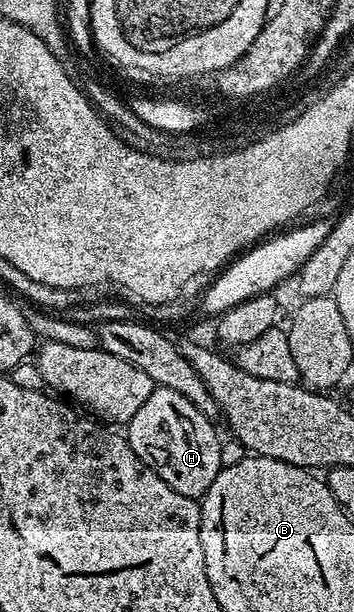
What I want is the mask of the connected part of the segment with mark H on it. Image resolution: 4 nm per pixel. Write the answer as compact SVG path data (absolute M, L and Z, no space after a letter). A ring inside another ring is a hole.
M155 387L154 393L136 410L124 435L132 450L152 469L172 490L185 496L200 498L212 486L218 471L224 467L222 444L218 432L210 425L211 417L184 398L176 390Z

